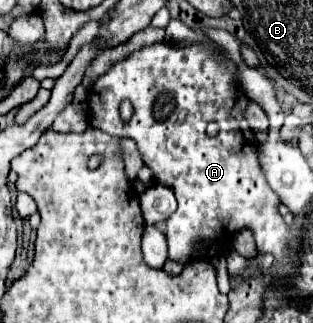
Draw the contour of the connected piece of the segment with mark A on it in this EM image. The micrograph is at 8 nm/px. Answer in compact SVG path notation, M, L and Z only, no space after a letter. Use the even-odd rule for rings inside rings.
M158 42L158 44L152 44L152 46L144 46L144 48L136 50L136 52L132 52L128 58L116 62L104 76L100 76L100 78L94 82L94 86L92 86L92 90L90 90L90 96L88 96L90 126L100 128L100 130L104 130L104 132L108 132L108 134L114 134L114 136L124 136L124 138L136 140L138 150L140 150L140 154L142 154L142 158L144 158L144 164L152 168L154 178L156 178L160 184L172 188L174 194L176 194L178 208L176 208L176 212L166 220L168 258L174 260L174 262L180 262L180 264L188 266L190 262L196 260L196 250L200 248L200 244L206 244L206 242L210 242L210 244L230 244L230 242L234 240L236 232L240 232L240 230L250 230L250 232L254 234L258 252L262 252L262 254L272 254L274 260L290 260L290 256L292 256L290 228L288 228L288 224L284 222L282 214L278 212L280 198L274 196L274 192L270 190L270 186L268 186L268 182L266 182L266 178L264 178L264 174L262 174L262 170L260 170L260 166L258 166L256 144L250 142L250 140L254 140L254 134L252 134L252 130L250 130L250 126L246 124L244 114L242 114L244 108L246 108L246 104L248 104L248 98L246 98L246 94L244 94L242 88L240 88L240 80L238 80L238 74L236 74L236 66L234 66L232 60L228 58L226 50L214 43L192 44L184 48L178 48L176 46L174 48L174 46L164 44L164 42ZM122 100L130 100L132 106L134 106L134 114L132 114L132 118L130 118L128 122L118 120L118 108L120 108L120 102L122 102ZM208 120L214 120L214 122L218 122L218 124L222 126L222 132L218 132L218 136L214 136L214 138L210 138L210 136L206 134L206 124L208 124Z

